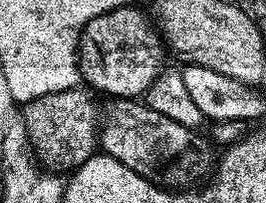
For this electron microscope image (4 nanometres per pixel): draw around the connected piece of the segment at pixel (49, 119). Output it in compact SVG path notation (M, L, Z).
M75 87L44 95L29 102L24 109L26 132L36 146L36 153L43 162L51 161L59 170L73 171L95 156L100 145L100 123L95 94L86 87Z

